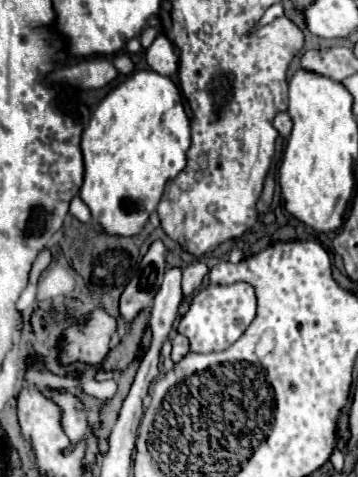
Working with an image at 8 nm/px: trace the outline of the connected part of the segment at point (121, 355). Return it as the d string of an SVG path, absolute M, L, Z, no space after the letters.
M150 307L142 309L142 313L138 313L138 317L132 321L128 333L124 335L124 339L120 341L120 345L116 345L108 359L102 363L104 369L112 369L112 371L122 371L128 367L128 363L138 355L140 349L140 341L144 331L148 329L148 319L150 319Z

